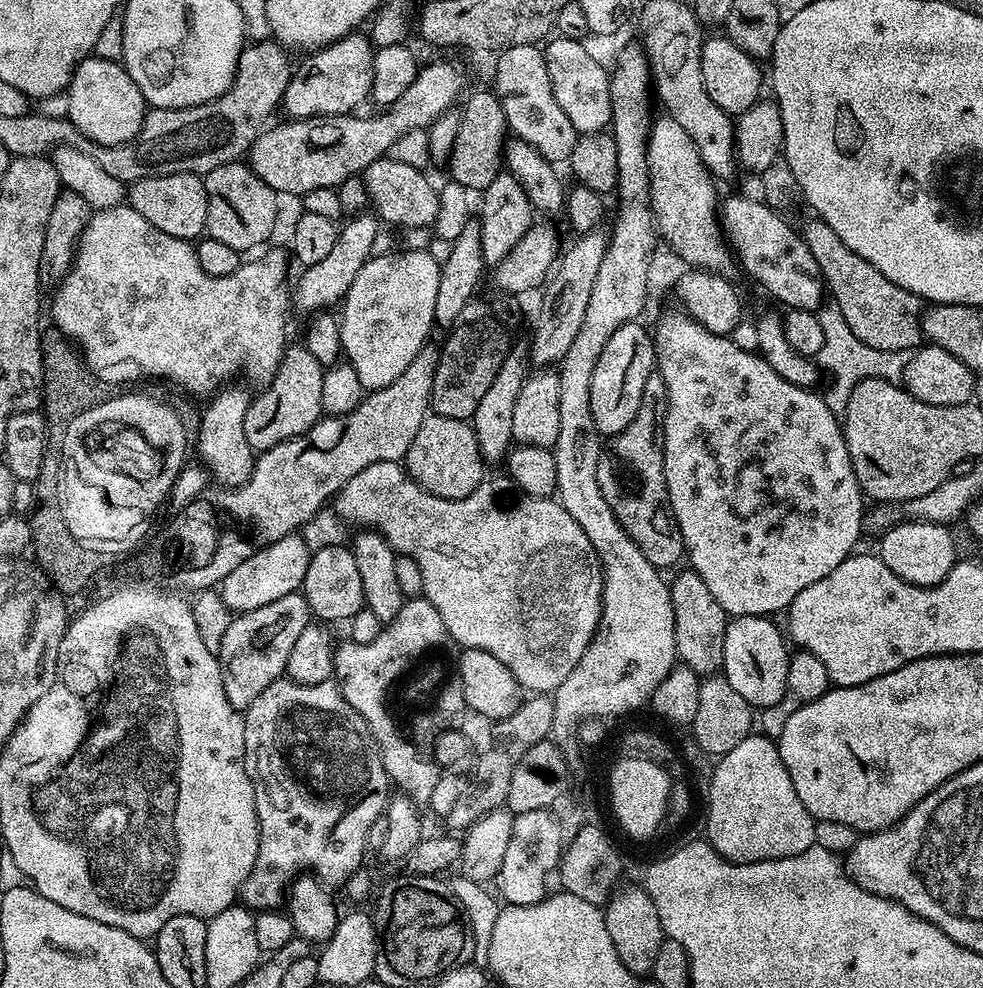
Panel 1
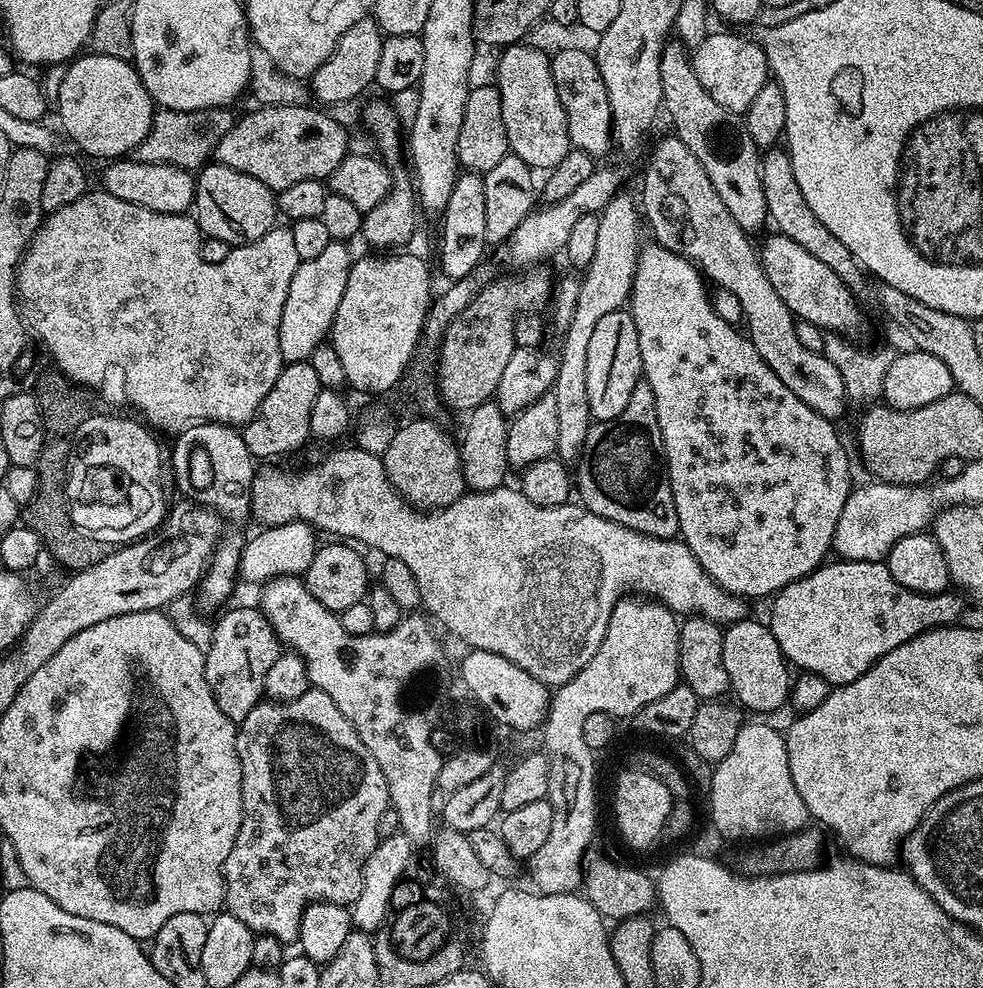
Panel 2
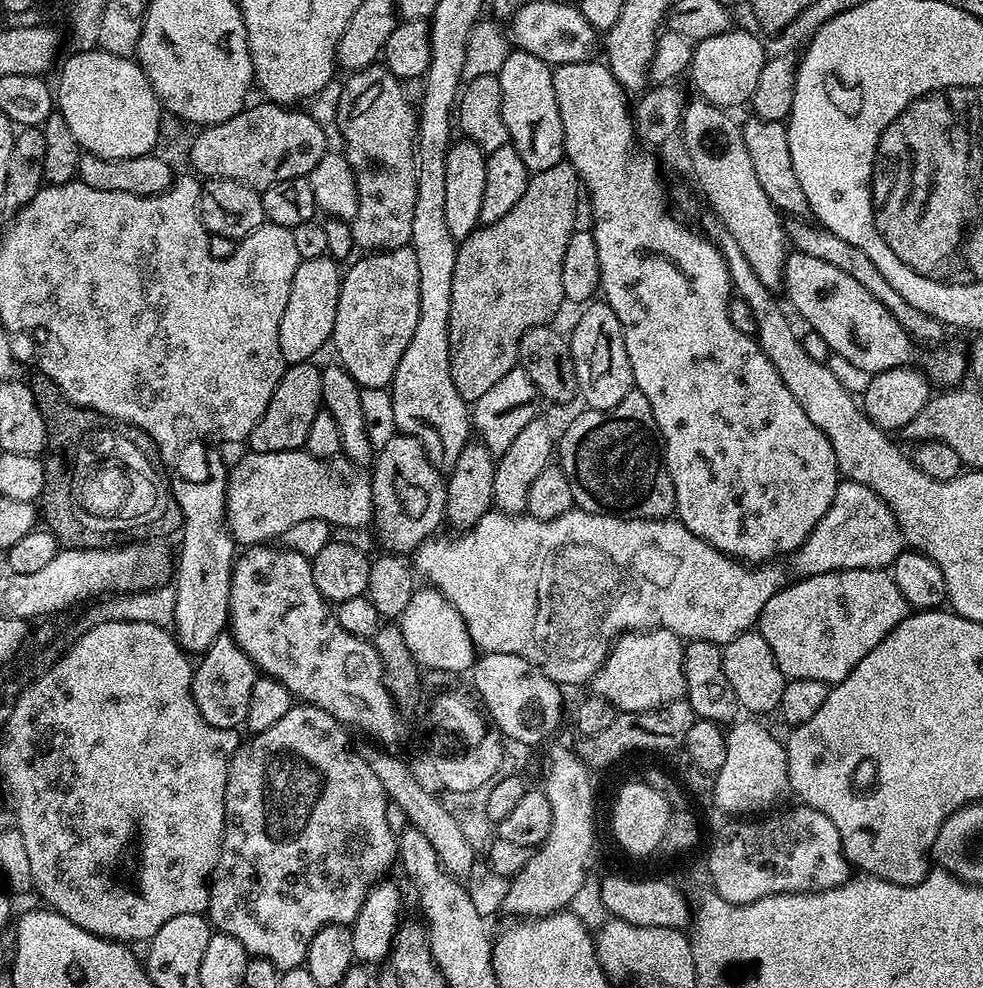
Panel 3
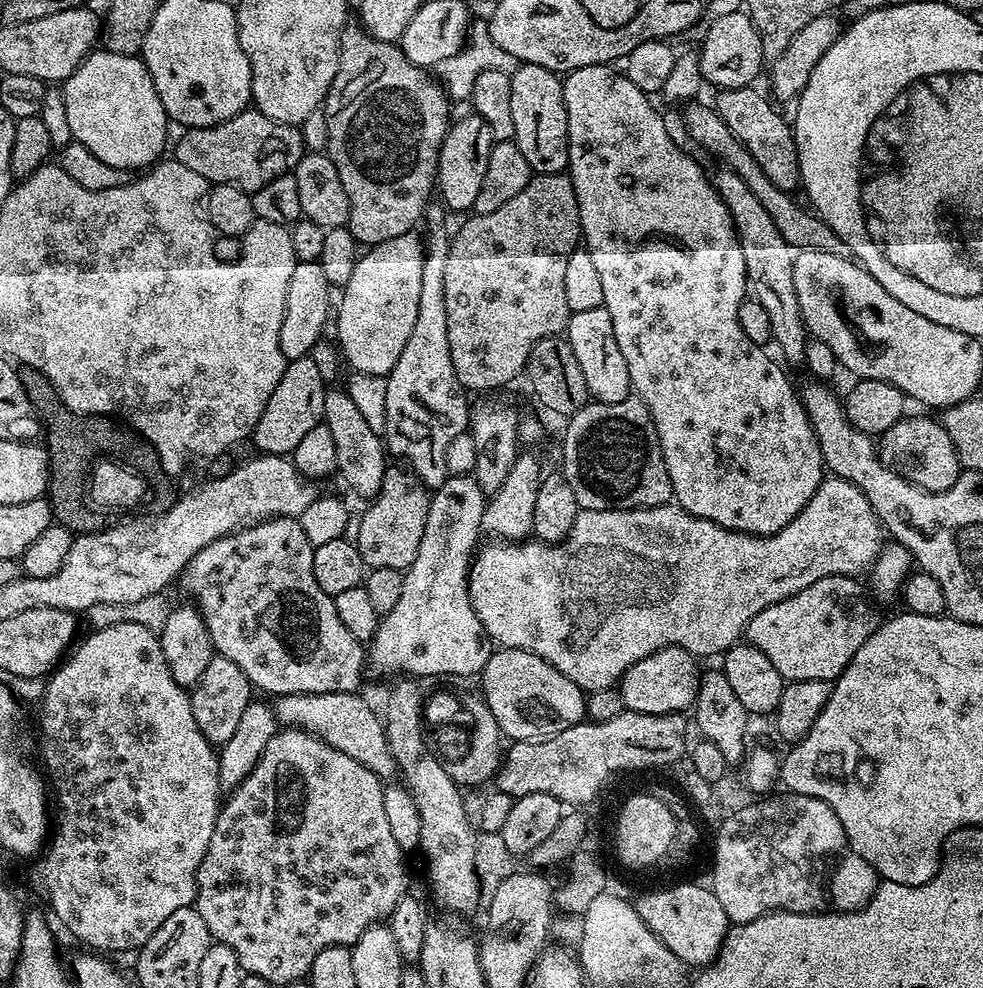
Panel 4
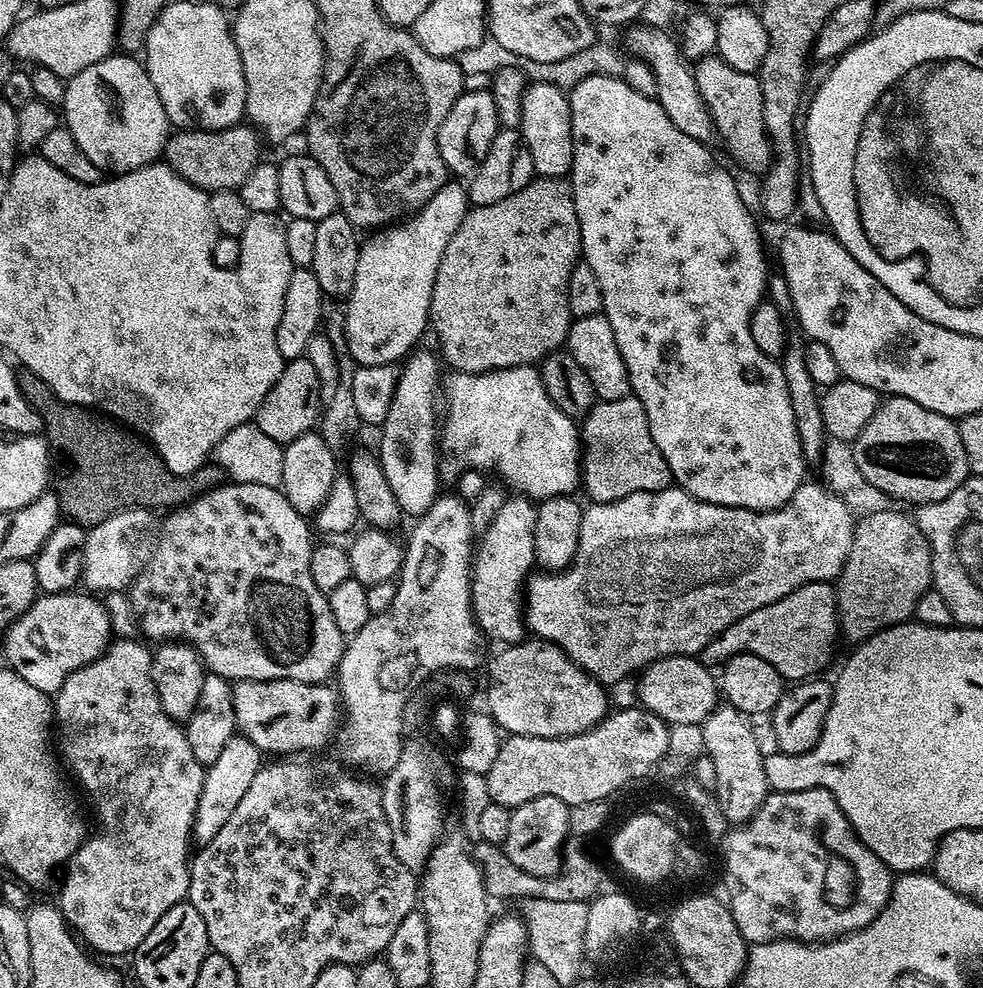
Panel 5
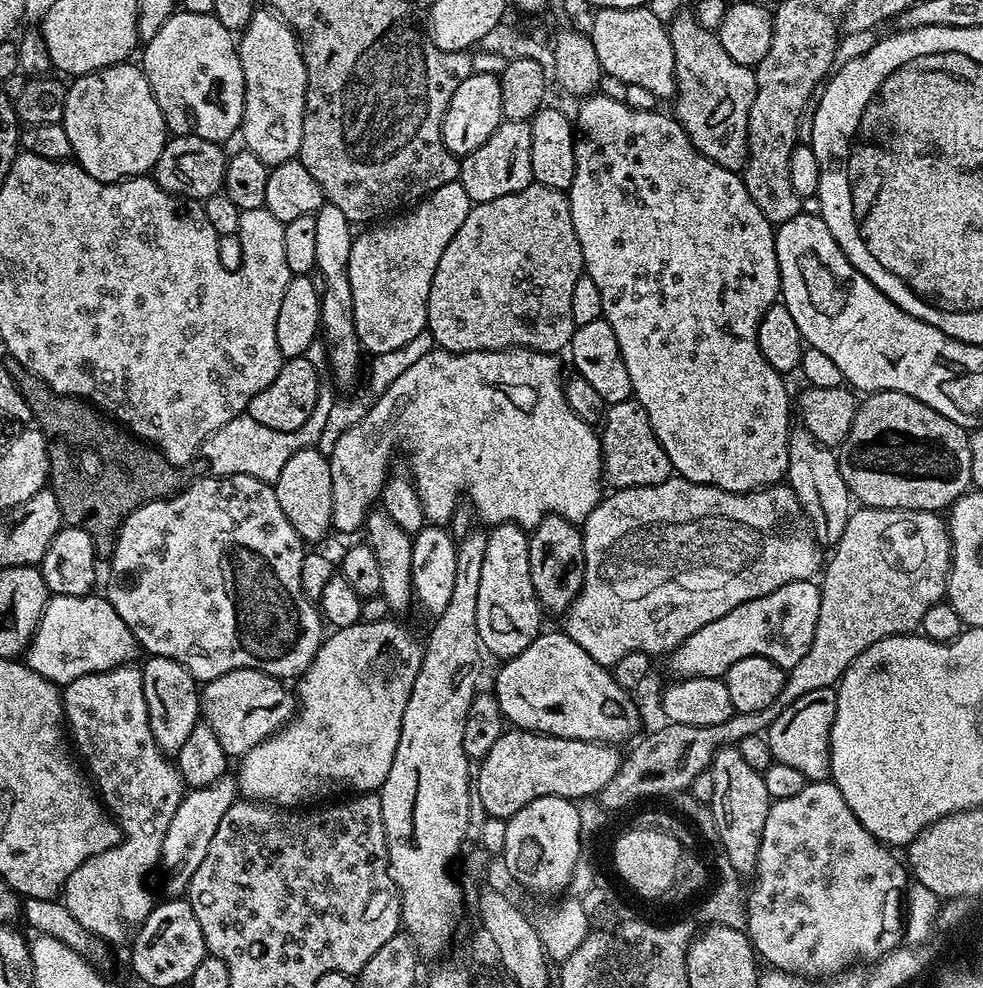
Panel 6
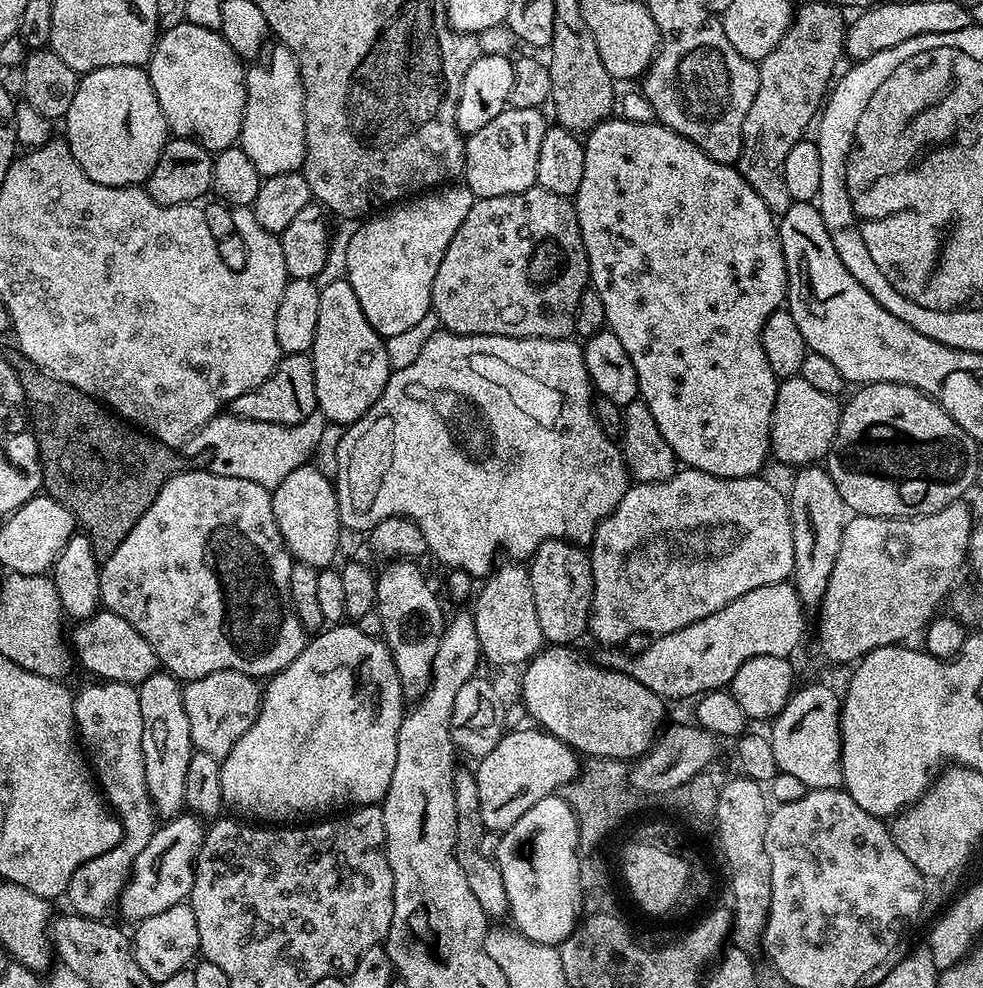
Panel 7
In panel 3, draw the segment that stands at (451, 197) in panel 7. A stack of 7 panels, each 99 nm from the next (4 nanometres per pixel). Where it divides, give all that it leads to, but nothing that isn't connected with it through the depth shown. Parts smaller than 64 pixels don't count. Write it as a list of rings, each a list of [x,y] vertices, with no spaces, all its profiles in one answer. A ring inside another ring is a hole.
[[[411,247],[392,248],[389,252],[374,252],[361,255],[361,260],[352,269],[343,273],[340,281],[340,293],[338,294],[338,314],[334,318],[334,330],[332,331],[331,343],[336,344],[336,352],[339,363],[354,378],[354,382],[361,388],[388,388],[394,378],[394,370],[398,362],[402,359],[402,354],[406,351],[406,345],[410,342],[410,337],[414,335],[414,326],[418,326],[418,258],[414,258]]]

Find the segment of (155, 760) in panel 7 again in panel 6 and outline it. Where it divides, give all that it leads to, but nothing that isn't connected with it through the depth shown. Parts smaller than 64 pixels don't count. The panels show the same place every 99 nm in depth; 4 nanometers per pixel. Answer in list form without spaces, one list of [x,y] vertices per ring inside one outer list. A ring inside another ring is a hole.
[[[148,656],[145,661],[140,673],[150,714],[150,730],[154,734],[154,742],[158,742],[158,746],[165,754],[175,754],[182,746],[182,742],[190,738],[190,730],[194,730],[194,726],[201,723],[201,689],[197,680],[190,674],[190,670],[182,666],[182,662],[161,656]]]

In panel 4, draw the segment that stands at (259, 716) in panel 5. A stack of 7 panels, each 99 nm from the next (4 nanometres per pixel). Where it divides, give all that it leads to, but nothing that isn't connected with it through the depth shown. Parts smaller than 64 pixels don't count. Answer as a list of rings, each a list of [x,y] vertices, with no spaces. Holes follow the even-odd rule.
[[[331,692],[330,694],[290,694],[278,696],[274,700],[274,711],[277,721],[289,728],[301,728],[313,736],[319,736],[334,750],[342,750],[354,758],[366,770],[370,770],[381,781],[388,782],[398,769],[390,754],[390,746],[386,742],[384,721],[356,692]]]

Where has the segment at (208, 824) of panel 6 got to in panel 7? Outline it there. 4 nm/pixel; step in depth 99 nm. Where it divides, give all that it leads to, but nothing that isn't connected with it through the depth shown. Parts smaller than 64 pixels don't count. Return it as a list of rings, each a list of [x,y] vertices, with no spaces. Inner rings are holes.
[[[177,814],[165,819],[157,827],[156,833],[146,842],[142,854],[134,858],[132,870],[124,889],[118,897],[118,912],[131,922],[139,922],[146,918],[154,918],[154,914],[162,914],[162,910],[170,910],[170,906],[185,903],[192,895],[194,874],[196,873],[196,856],[204,841],[206,831],[201,817],[195,814]]]

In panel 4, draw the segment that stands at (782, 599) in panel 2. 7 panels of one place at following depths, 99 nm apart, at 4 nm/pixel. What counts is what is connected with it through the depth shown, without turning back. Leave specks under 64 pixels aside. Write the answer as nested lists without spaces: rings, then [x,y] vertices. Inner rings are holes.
[[[827,576],[810,582],[806,590],[766,606],[762,614],[754,614],[744,636],[782,674],[785,682],[794,680],[835,681],[846,670],[850,658],[858,654],[858,646],[874,634],[878,626],[877,605],[870,599],[863,583],[856,576]]]

